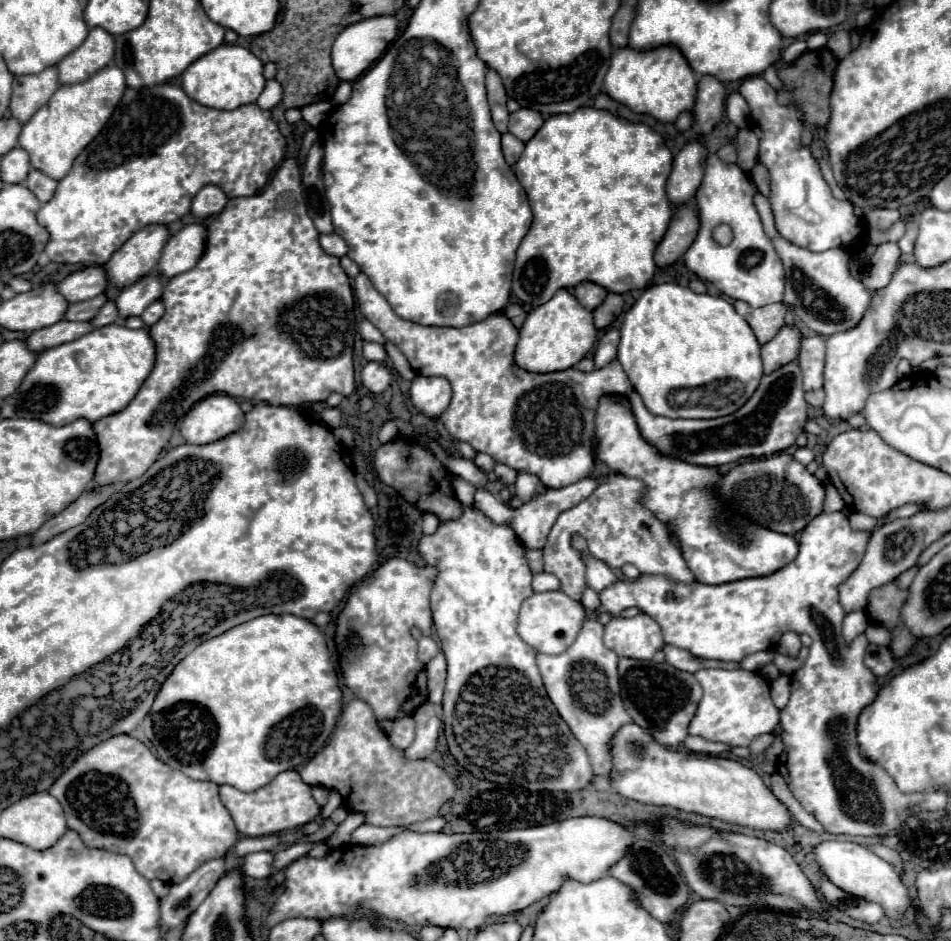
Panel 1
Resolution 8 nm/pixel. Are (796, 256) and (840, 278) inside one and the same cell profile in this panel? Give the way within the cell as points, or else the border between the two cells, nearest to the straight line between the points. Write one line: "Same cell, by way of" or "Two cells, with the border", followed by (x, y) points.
Same cell, by way of (827, 281)

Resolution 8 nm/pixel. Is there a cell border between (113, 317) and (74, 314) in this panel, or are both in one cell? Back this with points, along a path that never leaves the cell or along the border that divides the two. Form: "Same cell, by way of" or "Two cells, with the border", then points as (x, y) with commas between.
Two cells, with the border (92, 321), (94, 319), (94, 316), (97, 316), (97, 313), (101, 310), (101, 307), (103, 307), (103, 305), (108, 300)

